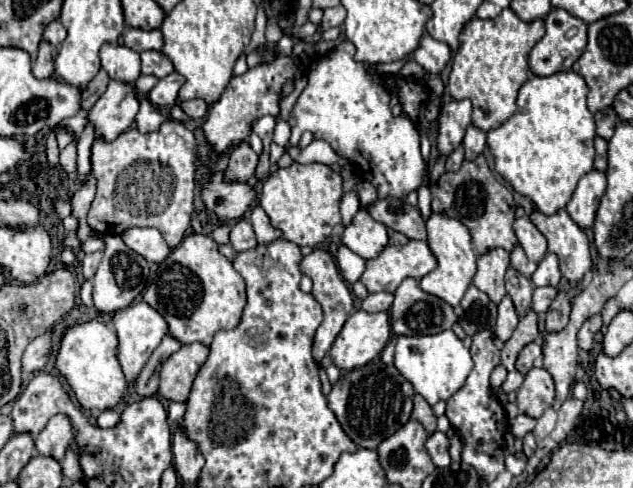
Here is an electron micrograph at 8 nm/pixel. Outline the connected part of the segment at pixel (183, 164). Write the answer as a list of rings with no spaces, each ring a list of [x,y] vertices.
[[[167,119],[159,131],[143,135],[139,129],[131,127],[123,131],[117,139],[107,143],[105,139],[95,139],[91,147],[91,173],[97,179],[97,193],[89,209],[89,225],[101,235],[121,235],[129,227],[155,227],[161,231],[167,245],[177,247],[191,221],[193,199],[195,199],[195,137],[179,121]]]

